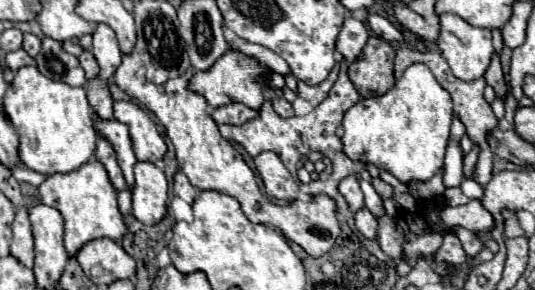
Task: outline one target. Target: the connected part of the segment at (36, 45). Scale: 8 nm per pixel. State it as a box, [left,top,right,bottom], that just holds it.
[22,34,40,58]

